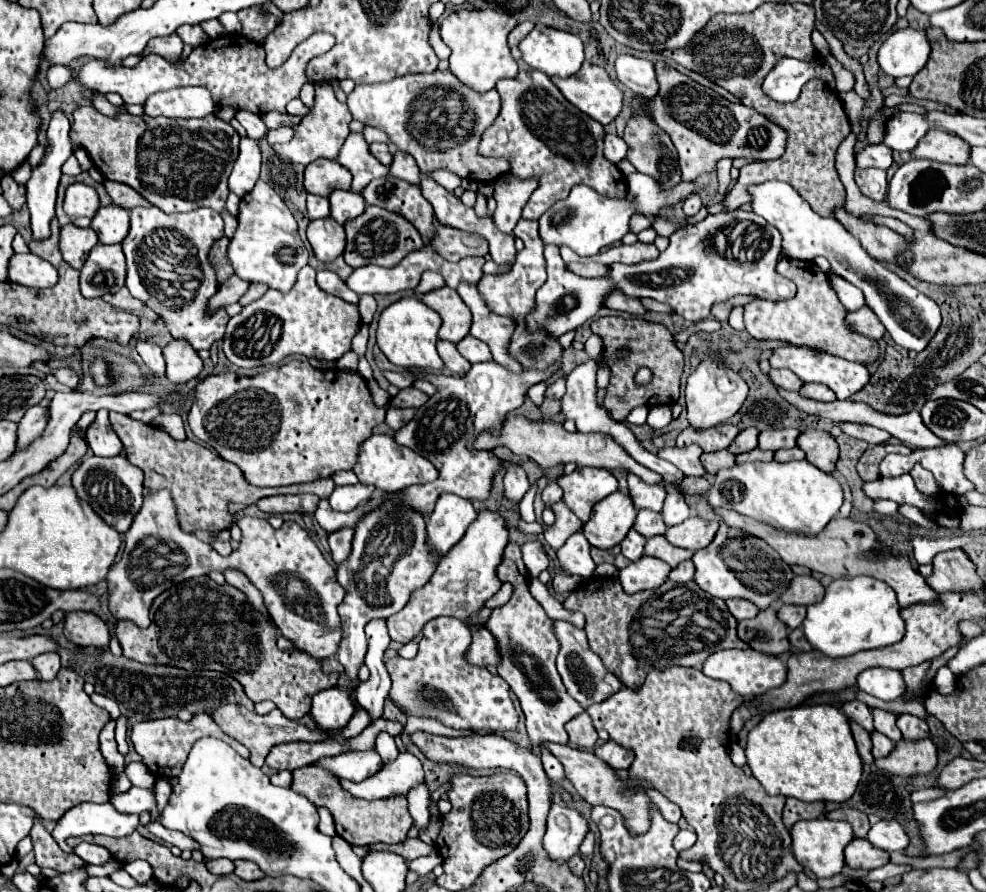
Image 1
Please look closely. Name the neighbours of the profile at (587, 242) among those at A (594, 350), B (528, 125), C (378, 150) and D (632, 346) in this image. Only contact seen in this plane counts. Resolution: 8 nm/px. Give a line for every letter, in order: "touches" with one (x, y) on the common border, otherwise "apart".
A: apart
B: touches (587, 186)
C: apart
D: apart

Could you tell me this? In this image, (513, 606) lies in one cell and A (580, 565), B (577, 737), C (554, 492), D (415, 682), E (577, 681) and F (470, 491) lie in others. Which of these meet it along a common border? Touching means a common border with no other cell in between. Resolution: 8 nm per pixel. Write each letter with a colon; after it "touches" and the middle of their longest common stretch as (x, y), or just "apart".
A: apart
B: touches (567, 722)
C: apart
D: touches (505, 681)
E: touches (559, 673)
F: apart

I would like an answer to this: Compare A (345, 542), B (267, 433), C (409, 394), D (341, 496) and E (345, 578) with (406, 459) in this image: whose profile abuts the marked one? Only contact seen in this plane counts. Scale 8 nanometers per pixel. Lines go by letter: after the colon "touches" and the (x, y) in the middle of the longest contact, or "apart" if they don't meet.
A: apart
B: touches (359, 451)
C: apart
D: touches (368, 484)
E: touches (389, 491)

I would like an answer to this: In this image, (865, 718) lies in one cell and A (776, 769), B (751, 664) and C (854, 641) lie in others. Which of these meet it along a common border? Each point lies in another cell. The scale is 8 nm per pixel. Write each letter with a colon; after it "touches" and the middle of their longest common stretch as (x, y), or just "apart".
A: touches (843, 713)
B: apart
C: apart

